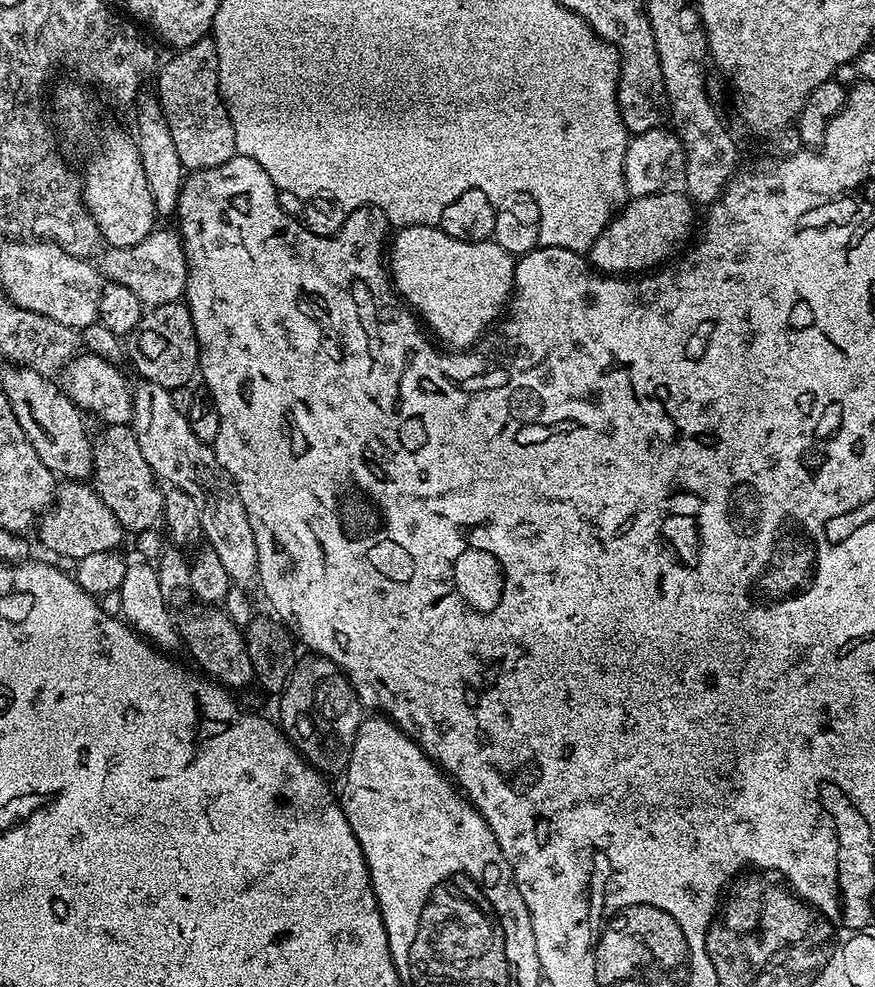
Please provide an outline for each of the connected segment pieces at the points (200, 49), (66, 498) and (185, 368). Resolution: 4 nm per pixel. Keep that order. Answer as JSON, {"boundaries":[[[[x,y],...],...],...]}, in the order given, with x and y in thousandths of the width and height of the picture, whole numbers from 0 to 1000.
{"boundaries":[[[[241,35],[205,50],[189,65],[186,62],[178,79],[176,93],[194,128],[195,139],[199,140],[210,172],[230,174],[254,168],[254,164],[271,157],[267,128],[263,124],[261,108],[256,106],[256,96],[251,93],[249,51]]],[[[73,488],[65,493],[62,506],[43,527],[46,547],[64,563],[74,563],[79,569],[98,565],[98,561],[131,559],[144,546],[142,534],[126,521],[121,509],[112,505],[110,495],[101,488]]],[[[214,307],[181,308],[170,311],[158,330],[144,342],[144,365],[155,372],[161,386],[193,395],[218,390],[229,372],[229,352],[222,338]]]]}

